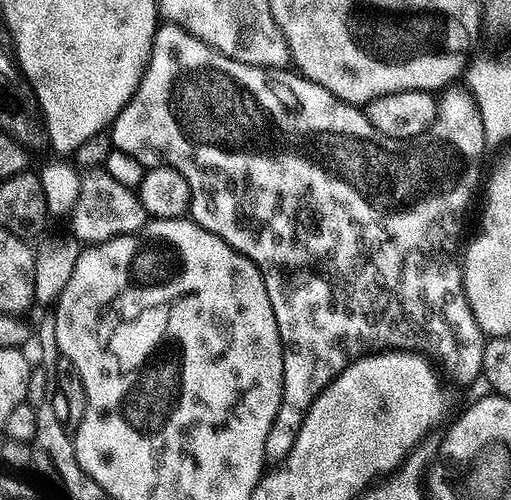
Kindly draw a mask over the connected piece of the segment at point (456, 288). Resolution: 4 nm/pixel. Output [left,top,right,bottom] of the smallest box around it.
[112,22,486,462]

